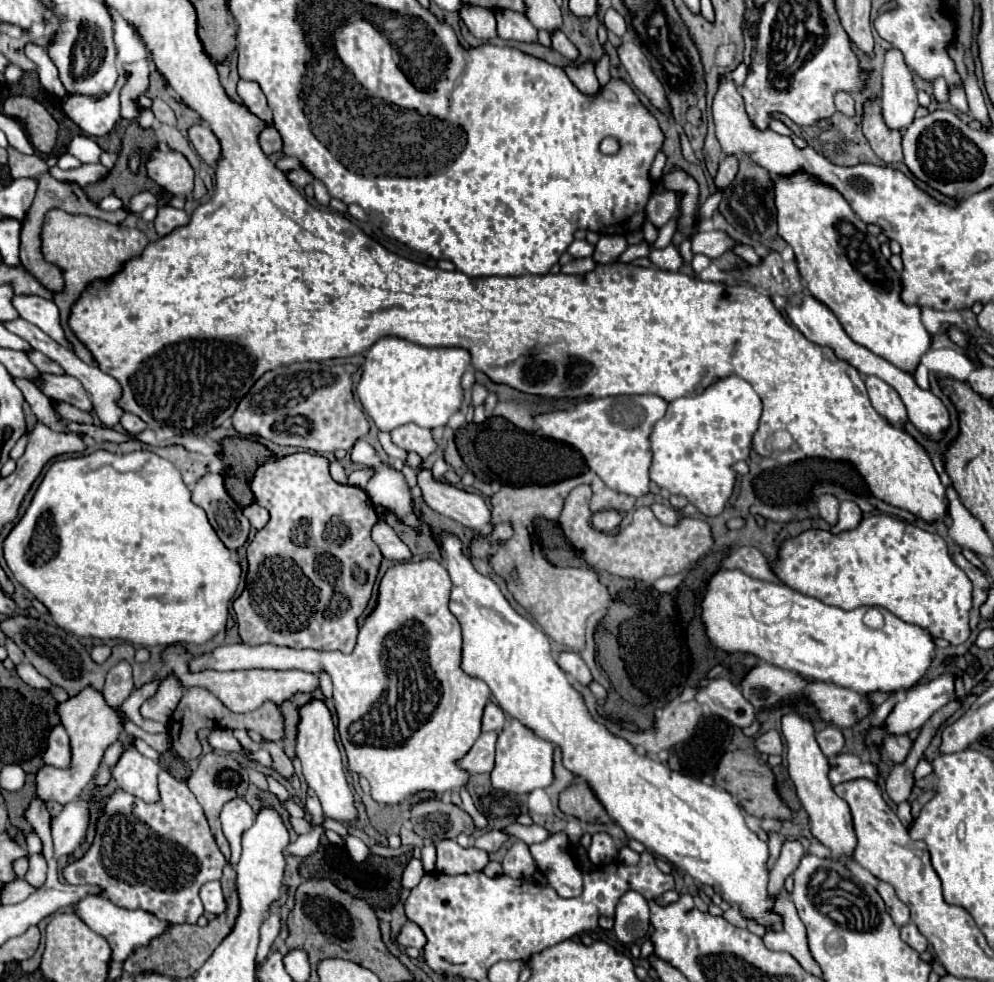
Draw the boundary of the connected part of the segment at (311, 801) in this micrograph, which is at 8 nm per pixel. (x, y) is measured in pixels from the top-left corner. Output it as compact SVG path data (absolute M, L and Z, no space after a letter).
M311 787L307 789L307 803L305 803L305 809L307 809L307 813L313 817L313 819L311 819L313 826L319 825L319 823L323 821L321 803L319 803L319 799L317 799L317 795L313 793L313 789L311 789Z

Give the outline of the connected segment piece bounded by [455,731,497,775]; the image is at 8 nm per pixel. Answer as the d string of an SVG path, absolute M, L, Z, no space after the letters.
M497 731L493 733L481 733L475 745L469 749L465 757L461 757L457 767L463 771L477 775L477 773L489 773L493 769L493 757L495 757L495 741L497 741Z

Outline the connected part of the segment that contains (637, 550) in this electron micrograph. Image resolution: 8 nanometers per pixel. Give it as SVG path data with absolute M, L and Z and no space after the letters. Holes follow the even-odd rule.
M579 485L567 497L563 511L557 523L563 529L565 539L579 553L579 557L597 571L607 571L617 577L635 579L647 585L653 585L663 575L683 573L689 565L693 565L699 557L709 553L715 547L711 525L703 519L693 519L679 515L675 525L663 525L657 521L649 507L639 507L633 511L633 521L627 527L621 527L617 533L601 533L591 527L591 487ZM667 527L667 529L659 529Z

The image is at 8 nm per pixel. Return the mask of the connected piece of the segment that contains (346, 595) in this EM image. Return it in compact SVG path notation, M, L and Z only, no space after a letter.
M309 451L267 459L255 471L251 491L255 503L265 507L271 519L247 547L247 585L233 601L241 641L245 645L271 643L291 649L351 653L357 639L357 619L371 597L383 559L371 539L371 529L379 521L371 499L359 487L337 483L329 473L329 459Z

